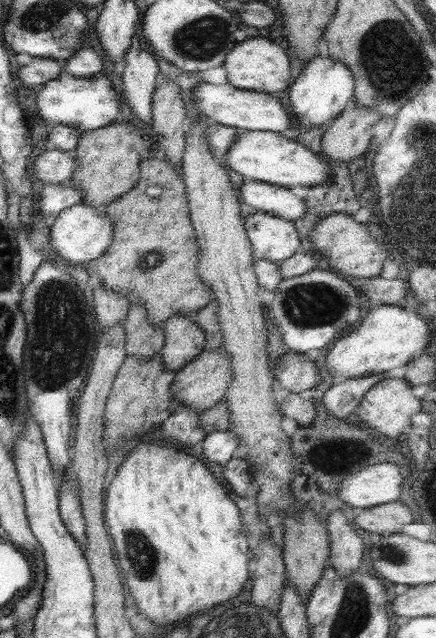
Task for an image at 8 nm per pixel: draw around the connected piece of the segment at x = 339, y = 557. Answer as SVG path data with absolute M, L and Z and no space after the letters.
M331 509L327 521L325 521L328 538L327 564L337 572L337 576L345 576L345 579L359 567L364 546L361 537L356 533L355 527L347 522L347 517L339 509Z

